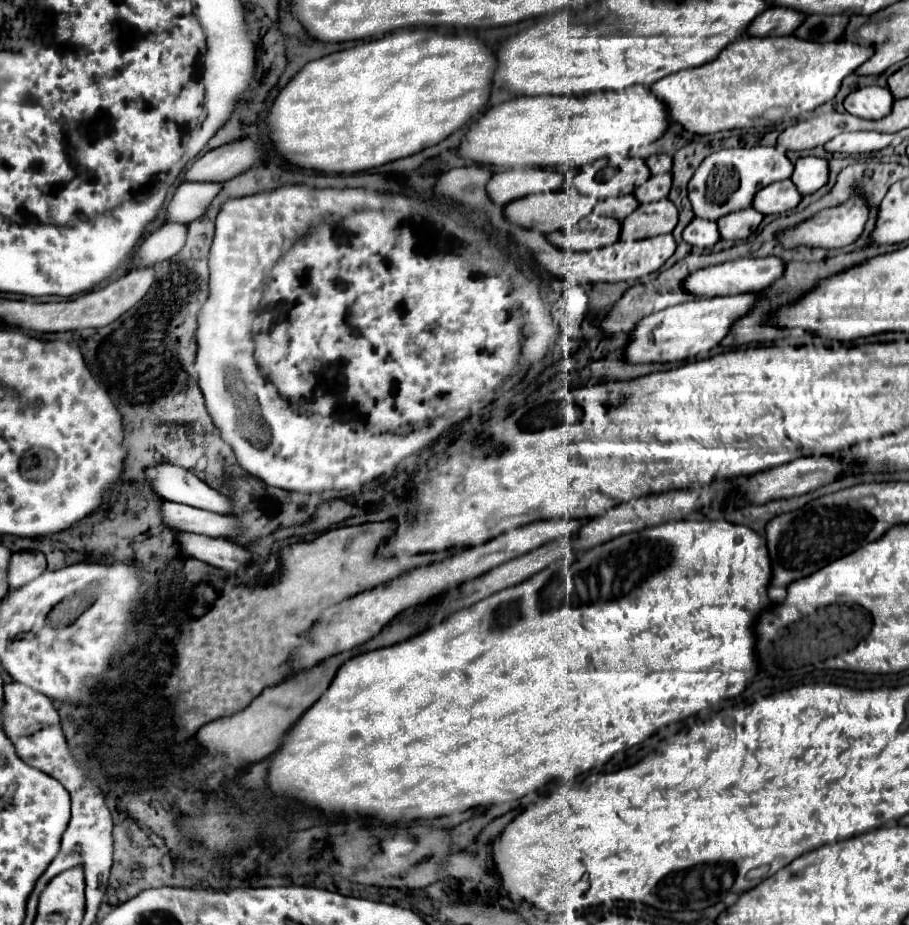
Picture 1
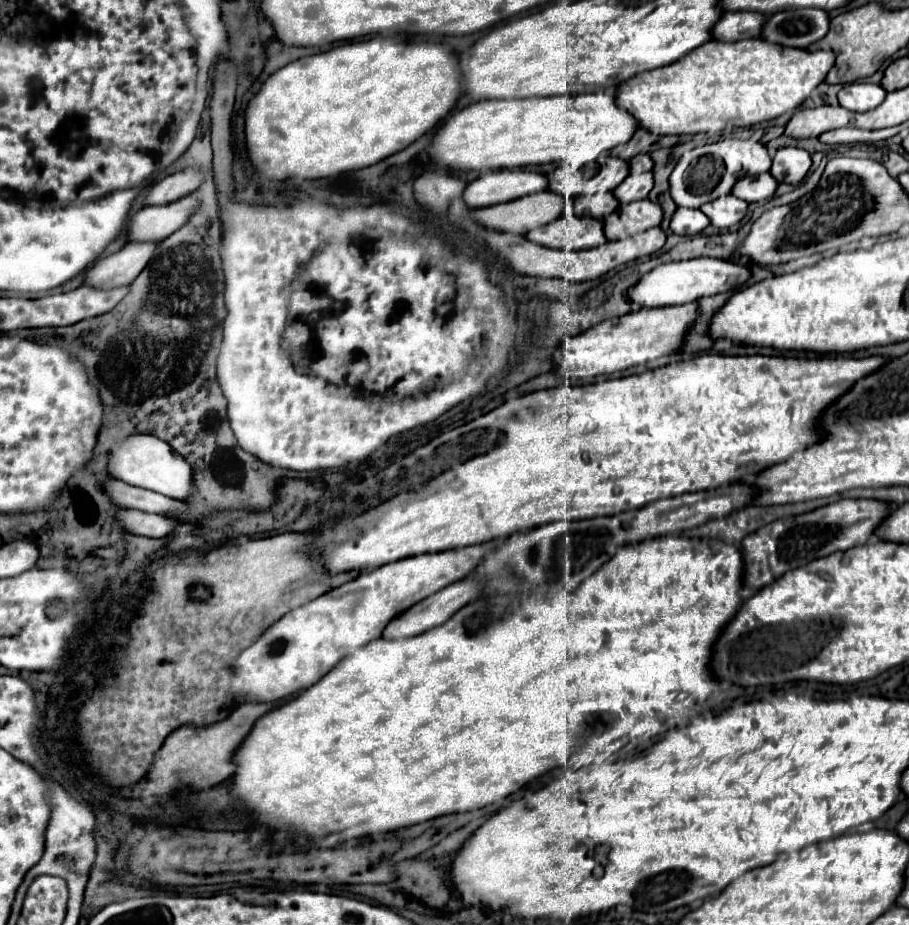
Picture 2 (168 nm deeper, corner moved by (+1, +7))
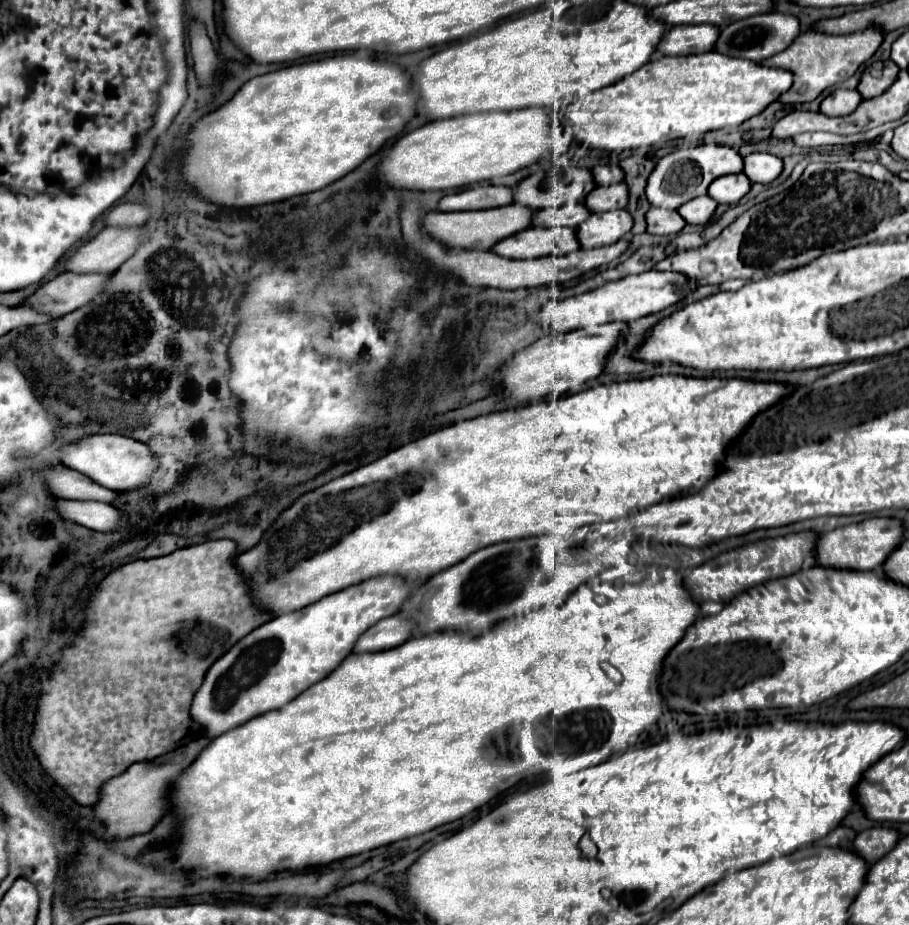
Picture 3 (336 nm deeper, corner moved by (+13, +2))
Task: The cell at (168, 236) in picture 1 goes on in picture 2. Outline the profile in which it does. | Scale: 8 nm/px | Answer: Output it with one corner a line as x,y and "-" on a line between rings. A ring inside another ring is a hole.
128,243
118,253
102,257
86,271
84,285
96,289
114,289
120,285
130,285
136,275
146,267
158,243

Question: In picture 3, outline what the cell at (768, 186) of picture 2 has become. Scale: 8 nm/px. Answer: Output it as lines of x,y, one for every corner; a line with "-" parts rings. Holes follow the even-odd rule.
728,174
712,182
708,196
712,196
718,204
738,204
750,192
750,186
752,184
746,174

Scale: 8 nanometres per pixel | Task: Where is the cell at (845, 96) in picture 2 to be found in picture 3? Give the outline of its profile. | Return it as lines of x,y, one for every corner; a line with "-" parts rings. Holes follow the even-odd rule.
838,88
822,100
820,112
824,112
826,116
846,116
846,114
852,114
852,110
860,106
860,102
862,102
862,96
858,90

